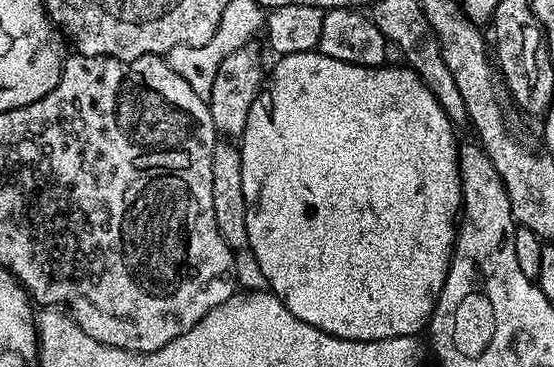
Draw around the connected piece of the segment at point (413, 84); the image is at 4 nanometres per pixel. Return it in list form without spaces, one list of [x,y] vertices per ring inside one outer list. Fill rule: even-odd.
[[[313,50],[313,51],[311,51],[311,52],[303,52],[303,53],[302,53],[302,54],[290,54],[290,55],[289,55],[289,56],[281,56],[281,57],[279,57],[279,59],[277,59],[277,60],[276,60],[276,61],[275,61],[275,62],[276,62],[276,63],[277,63],[277,64],[276,64],[276,65],[274,65],[274,66],[273,66],[273,68],[272,68],[272,72],[271,72],[271,68],[270,68],[270,75],[269,75],[269,76],[268,76],[268,77],[267,77],[267,80],[266,80],[266,87],[265,87],[265,88],[264,88],[264,89],[263,89],[263,91],[261,91],[261,93],[260,93],[260,95],[259,95],[259,96],[257,96],[257,97],[256,97],[256,101],[255,101],[255,102],[254,102],[254,106],[253,106],[253,107],[252,107],[252,109],[251,109],[251,110],[250,110],[250,118],[249,118],[249,119],[248,119],[248,121],[247,121],[247,122],[246,122],[246,130],[245,130],[245,131],[244,131],[244,134],[243,134],[243,136],[241,136],[241,137],[239,137],[239,140],[238,140],[238,147],[239,147],[239,150],[240,150],[240,157],[241,157],[241,158],[242,158],[242,194],[246,194],[246,234],[247,234],[247,235],[248,235],[248,248],[249,248],[249,249],[250,249],[250,253],[251,253],[251,252],[252,252],[252,256],[253,256],[253,258],[254,258],[254,259],[256,259],[256,264],[257,264],[257,266],[258,266],[258,267],[260,267],[260,272],[261,272],[261,274],[262,274],[262,275],[264,275],[264,276],[265,276],[265,278],[266,278],[266,279],[268,279],[268,284],[269,284],[269,285],[268,285],[268,284],[267,284],[267,287],[268,287],[268,288],[269,288],[269,289],[271,289],[271,291],[272,291],[272,292],[273,292],[273,293],[274,293],[274,295],[275,295],[275,296],[277,296],[277,298],[278,298],[278,299],[279,299],[279,300],[280,300],[280,301],[281,301],[281,302],[282,302],[282,303],[284,303],[284,305],[285,305],[285,306],[286,306],[286,310],[290,310],[290,314],[294,314],[294,318],[298,318],[298,319],[299,319],[299,320],[301,320],[301,321],[302,321],[302,322],[310,322],[310,326],[314,326],[314,327],[315,327],[315,328],[317,328],[317,329],[318,329],[318,330],[322,330],[322,331],[323,331],[323,332],[325,332],[325,333],[326,333],[326,334],[330,334],[330,335],[331,335],[331,336],[337,336],[337,337],[338,337],[338,338],[342,338],[342,339],[343,339],[343,340],[381,340],[381,339],[382,339],[382,338],[394,338],[394,337],[395,337],[395,336],[416,336],[416,335],[417,335],[417,334],[420,334],[420,333],[423,333],[423,332],[424,332],[424,331],[425,331],[425,328],[426,328],[426,325],[427,325],[427,323],[428,323],[428,321],[429,321],[429,320],[431,320],[431,319],[432,319],[432,312],[433,312],[433,310],[435,310],[435,308],[436,308],[436,303],[437,303],[437,302],[438,302],[438,298],[439,298],[439,297],[440,297],[440,295],[441,295],[441,294],[442,294],[442,286],[443,286],[443,285],[444,285],[444,283],[445,283],[445,282],[446,282],[446,274],[447,274],[447,273],[448,273],[448,267],[449,267],[449,266],[451,266],[451,264],[452,264],[452,246],[453,246],[453,244],[455,244],[455,243],[456,243],[456,229],[457,229],[457,227],[458,227],[458,217],[459,217],[459,214],[460,214],[460,210],[461,210],[461,207],[462,207],[462,197],[461,197],[461,194],[460,194],[460,154],[459,154],[459,151],[458,151],[458,139],[457,139],[457,140],[456,140],[456,136],[455,136],[455,134],[454,134],[454,133],[452,133],[452,131],[454,131],[454,125],[453,125],[453,123],[452,123],[452,121],[451,121],[451,120],[449,120],[449,119],[448,119],[448,116],[447,116],[447,115],[446,115],[446,113],[445,113],[445,112],[444,112],[444,111],[443,111],[443,110],[442,110],[442,106],[438,106],[438,98],[434,98],[434,94],[430,94],[430,90],[429,90],[429,89],[428,89],[428,87],[427,87],[427,86],[426,86],[426,85],[425,85],[425,84],[424,84],[424,83],[423,83],[423,82],[422,82],[422,78],[418,78],[418,74],[417,74],[417,73],[416,73],[416,72],[413,72],[413,71],[412,71],[412,69],[411,69],[411,68],[409,68],[409,67],[407,67],[407,66],[399,66],[399,67],[400,67],[400,68],[388,68],[388,67],[389,67],[389,66],[381,66],[381,67],[378,67],[378,68],[367,68],[367,67],[366,67],[366,66],[358,66],[358,65],[357,65],[357,64],[351,64],[351,63],[350,63],[350,62],[342,62],[342,61],[341,61],[341,60],[339,60],[339,59],[338,59],[338,58],[330,58],[330,57],[329,57],[329,56],[327,56],[327,55],[326,55],[326,54],[322,54],[322,53],[321,53],[321,52],[320,52],[320,51],[318,51],[318,50]]]

